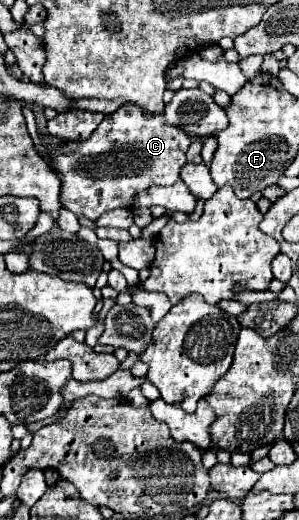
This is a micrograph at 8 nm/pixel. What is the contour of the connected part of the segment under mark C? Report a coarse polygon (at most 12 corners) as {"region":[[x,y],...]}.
{"region":[[125,104],[51,152],[89,220],[179,180],[191,138]]}

